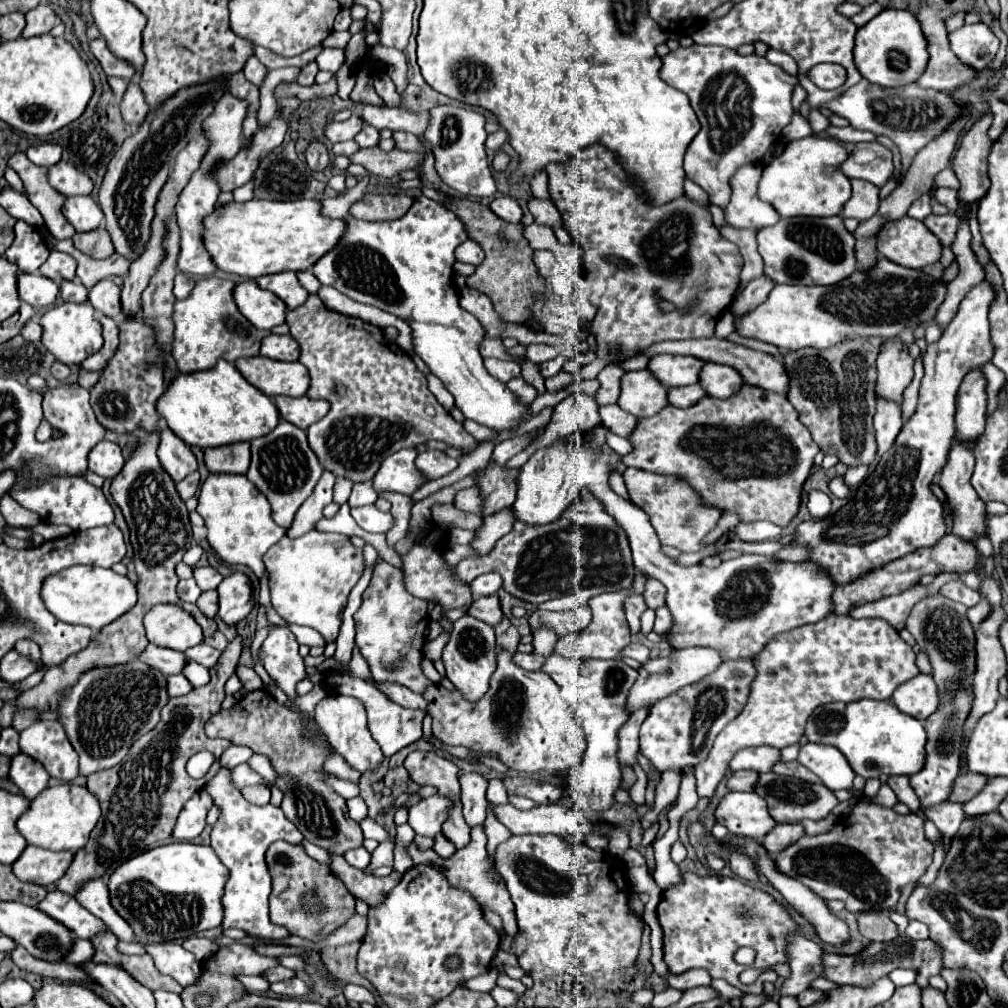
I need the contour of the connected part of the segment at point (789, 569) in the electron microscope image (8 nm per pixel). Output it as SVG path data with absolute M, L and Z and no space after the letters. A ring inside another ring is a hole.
M602 459L594 461L589 479L582 481L583 488L588 488L602 502L604 511L624 527L634 565L648 577L664 583L668 589L666 605L674 617L670 645L676 649L710 645L720 649L724 659L754 659L754 655L774 635L806 623L816 623L834 613L832 591L836 589L836 583L832 583L828 571L820 571L816 563L780 563L776 557L740 555L724 561L716 569L704 565L680 567L660 553L660 541L648 515L638 505L610 489L608 469Z

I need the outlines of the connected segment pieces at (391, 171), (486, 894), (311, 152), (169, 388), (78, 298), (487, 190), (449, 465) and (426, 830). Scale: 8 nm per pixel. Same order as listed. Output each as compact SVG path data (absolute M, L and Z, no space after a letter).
M368 147L368 149L358 149L348 159L352 163L366 167L372 175L390 179L390 177L396 177L404 169L416 169L422 163L424 155L422 153L406 153L400 149L392 149L390 153L384 153L380 147Z
M476 825L476 827L472 829L472 843L470 843L468 847L456 851L456 853L454 853L450 859L446 859L446 861L440 859L434 851L418 851L416 845L410 845L410 847L408 847L408 853L410 853L412 861L414 861L414 865L426 863L426 865L438 867L438 869L448 877L448 881L450 881L454 887L460 887L460 889L470 891L482 907L488 907L488 909L496 911L496 913L502 917L502 921L504 921L504 931L506 931L506 935L514 937L514 935L518 933L516 915L514 915L514 903L510 901L510 895L508 895L506 887L504 887L504 885L498 885L498 883L492 879L492 875L488 873L490 863L488 863L486 843L488 843L488 837L486 837L486 831L484 831L484 825Z
M320 139L310 141L310 145L306 149L306 161L308 161L308 167L312 171L322 171L322 169L326 169L330 165L328 149L326 149L326 145Z
M224 359L206 371L178 371L158 397L156 411L166 421L168 429L186 445L198 445L204 449L250 441L270 433L278 425L278 409L274 401L252 387L240 371Z
M64 281L60 283L60 297L64 301L72 301L72 303L82 303L86 301L86 295L88 295L88 289L80 283L80 281Z
M452 105L434 107L430 115L432 119L426 131L426 139L432 145L432 155L436 159L436 171L440 179L454 191L464 193L468 197L492 197L492 193L496 193L496 183L492 179L492 171L488 167L484 151L486 141L484 115Z
M426 451L416 457L416 469L424 475L426 481L440 479L458 467L456 459L446 457L442 451Z
M432 795L410 807L408 823L416 835L434 837L442 831L448 811L452 811L452 799L448 799L448 795Z

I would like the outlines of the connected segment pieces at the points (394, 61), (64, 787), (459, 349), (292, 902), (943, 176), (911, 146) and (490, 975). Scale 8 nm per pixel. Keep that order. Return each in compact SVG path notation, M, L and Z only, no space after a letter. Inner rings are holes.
M378 45L372 46L369 53L371 56L378 57L380 61L386 61L386 65L388 65L386 73L394 81L398 93L402 93L406 87L406 57L404 57L404 53L396 48L378 47Z
M62 783L44 789L28 807L28 811L18 819L18 831L24 835L28 845L38 845L50 851L76 851L84 847L90 831L96 827L100 817L98 799L86 789L72 783Z
M365 176L357 185L348 189L348 193L344 197L332 197L332 199L324 199L322 201L322 213L328 217L338 217L344 219L348 223L348 233L344 235L344 239L338 243L336 249L332 249L330 253L324 255L324 259L320 259L312 271L318 277L318 281L322 285L330 285L334 289L338 289L340 293L348 295L350 299L358 301L358 303L366 303L366 305L374 305L386 313L392 313L400 319L404 319L410 329L412 329L412 345L414 345L414 353L422 357L422 361L430 367L430 371L446 385L446 389L454 395L456 399L456 407L464 413L466 419L472 419L480 425L486 425L490 429L494 429L496 433L502 431L516 431L522 423L526 423L532 413L530 413L530 405L524 405L518 401L518 397L508 391L506 383L496 381L496 377L492 377L484 363L482 363L482 355L480 355L480 343L484 339L484 329L478 323L478 319L474 315L470 315L468 311L464 311L458 303L458 291L454 289L452 277L452 263L454 263L454 249L468 239L464 225L454 217L452 211L444 211L444 207L434 201L428 199L424 195L420 195L414 205L410 207L410 211L402 217L402 219L394 219L394 221L384 221L384 223L368 223L368 221L358 221L354 219L348 209L350 205L358 201L364 196L365 190L369 184L370 176Z
M276 841L266 851L266 865L272 875L272 893L270 893L270 919L276 925L286 927L292 935L300 935L304 939L318 941L326 937L332 929L340 927L352 913L354 913L354 897L346 889L346 885L332 875L328 865L318 863L316 859L308 857L302 845L294 845L288 841ZM316 889L318 897L326 905L324 915L306 915L300 909L300 895Z
M950 165L936 175L934 185L936 187L952 187L952 189L958 189L958 179L956 179L956 175L954 175L954 171L952 171Z
M862 79L858 85L850 87L844 95L836 97L826 105L836 115L850 121L854 129L866 129L876 135L890 137L902 155L904 173L908 171L916 153L936 135L944 133L944 127L952 123L952 119L960 119L960 105L952 103L952 95L946 91L930 91L920 87L918 83L910 83L904 87L880 87Z
M492 969L492 971L488 971L488 973L484 973L484 975L476 977L476 979L470 979L464 985L470 991L490 991L496 985L496 977L498 977L498 973L496 973L496 969Z

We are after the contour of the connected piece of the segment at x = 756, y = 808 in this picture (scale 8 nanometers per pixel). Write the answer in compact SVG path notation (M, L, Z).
M726 793L714 815L716 821L722 823L730 833L756 841L776 825L776 821L768 815L764 799L760 799L756 793Z

